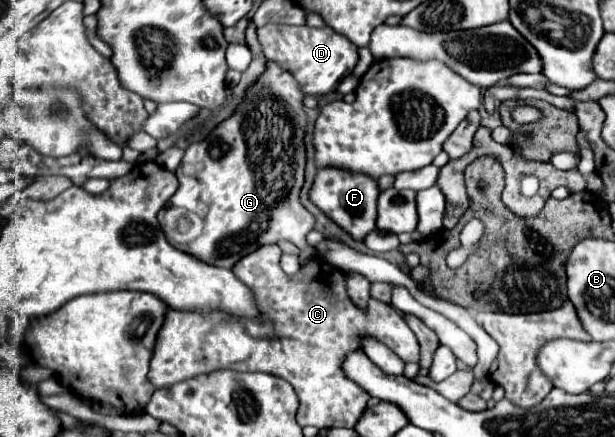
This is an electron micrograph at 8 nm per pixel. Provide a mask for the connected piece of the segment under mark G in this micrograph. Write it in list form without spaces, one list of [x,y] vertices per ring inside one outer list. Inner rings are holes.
[[[268,61],[268,71],[248,89],[248,95],[236,113],[220,123],[208,139],[186,149],[184,159],[176,169],[180,187],[158,213],[160,227],[172,247],[222,269],[232,269],[234,263],[248,253],[278,241],[290,241],[300,249],[298,259],[302,267],[310,263],[310,259],[316,259],[316,249],[306,241],[306,235],[314,225],[314,217],[298,201],[306,163],[306,113],[302,109],[302,99],[304,95],[294,77],[276,63]]]

